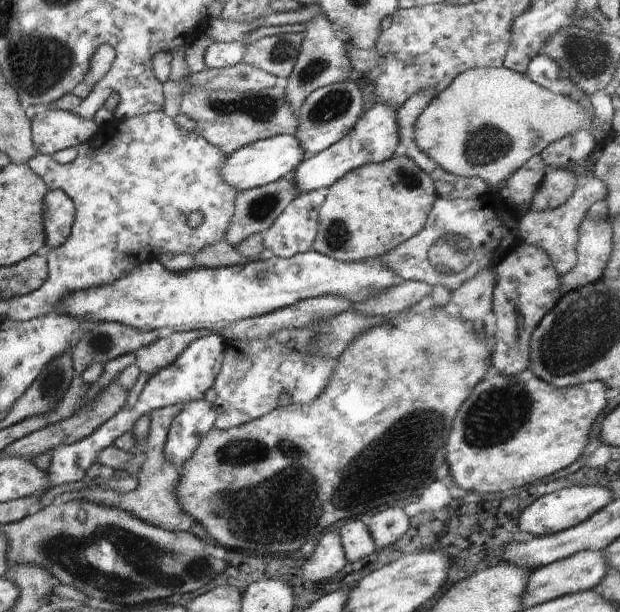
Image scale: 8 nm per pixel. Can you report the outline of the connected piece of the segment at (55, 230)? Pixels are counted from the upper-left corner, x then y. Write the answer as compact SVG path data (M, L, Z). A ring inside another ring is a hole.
M62 189L48 190L42 207L45 230L44 250L62 246L75 219L75 204Z

